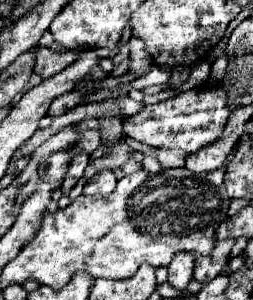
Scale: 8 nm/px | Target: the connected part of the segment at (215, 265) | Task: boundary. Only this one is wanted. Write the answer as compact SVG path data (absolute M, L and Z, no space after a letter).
M220 240L216 242L214 250L210 256L204 256L204 258L196 258L196 266L194 266L194 278L200 280L202 284L214 280L222 268L226 266L226 262L230 260L230 250L234 246L234 240Z

